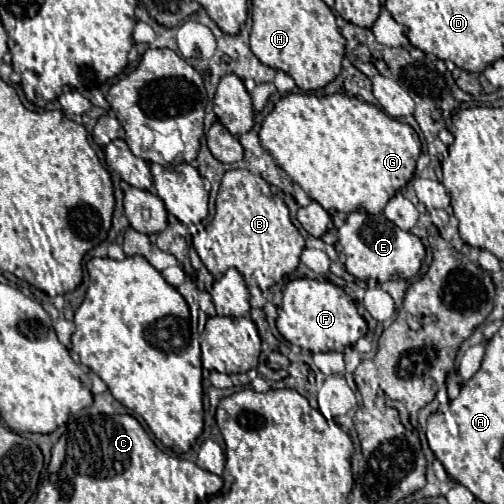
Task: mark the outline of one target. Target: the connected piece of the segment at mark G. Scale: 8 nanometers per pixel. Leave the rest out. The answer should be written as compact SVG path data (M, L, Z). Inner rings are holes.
M290 94L290 96L284 96L276 102L274 110L264 118L262 122L262 130L260 130L260 142L262 146L272 154L272 158L276 160L276 164L286 170L286 174L312 198L316 200L324 210L338 210L338 212L356 212L356 210L362 210L366 214L380 214L384 210L384 206L388 204L388 200L398 194L400 190L406 188L406 184L412 180L414 176L414 170L416 170L416 160L418 160L418 154L420 154L420 138L418 134L414 132L412 126L404 124L404 122L398 122L394 118L390 118L386 112L382 112L378 106L374 104L368 104L364 100L358 100L354 96L348 96L348 94L330 94L330 96L316 96L316 94Z

